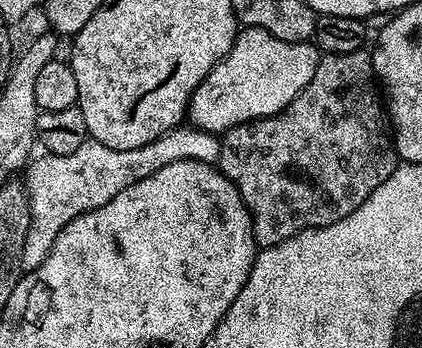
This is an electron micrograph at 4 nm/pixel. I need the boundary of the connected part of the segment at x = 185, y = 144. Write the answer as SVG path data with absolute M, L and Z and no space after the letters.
M181 124L142 148L115 150L106 148L106 144L101 142L89 140L82 144L82 148L74 148L74 152L69 154L48 154L43 157L36 163L33 161L26 170L32 223L24 249L25 271L38 268L46 260L52 245L72 220L94 208L102 208L102 204L114 200L122 188L158 172L160 168L166 168L168 164L174 164L176 160L219 163L220 138L191 124Z

